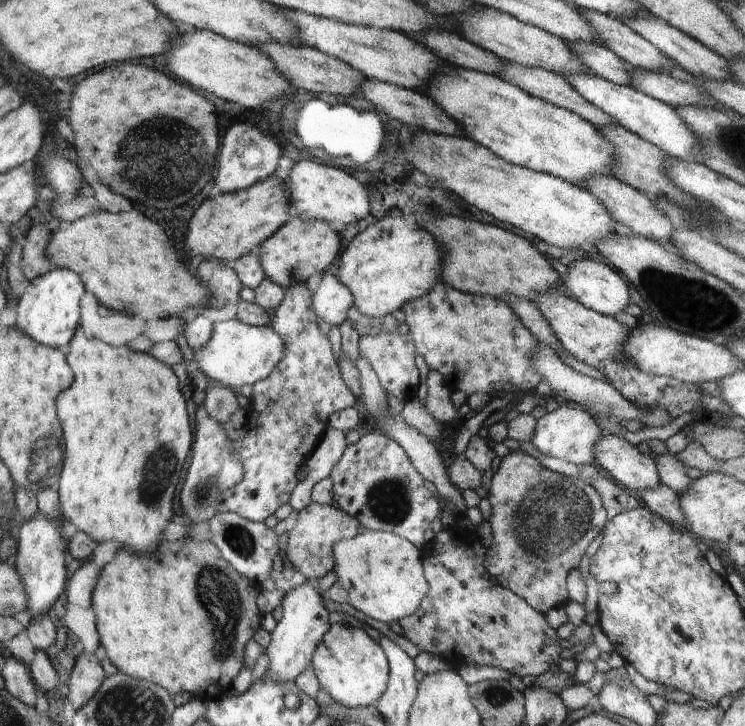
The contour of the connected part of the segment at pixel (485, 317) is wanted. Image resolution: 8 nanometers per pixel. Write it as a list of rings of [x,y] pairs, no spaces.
[[[440,282],[428,295],[412,300],[402,309],[415,349],[424,357],[428,369],[440,372],[451,388],[458,388],[468,396],[477,393],[488,394],[492,393],[492,390],[528,394],[542,380],[542,376],[532,367],[531,362],[540,343],[500,298],[464,293],[452,285]]]

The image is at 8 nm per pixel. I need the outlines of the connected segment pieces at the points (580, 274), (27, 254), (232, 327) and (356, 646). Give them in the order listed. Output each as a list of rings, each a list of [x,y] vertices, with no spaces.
[[[578,258],[570,264],[570,268],[564,270],[564,276],[564,291],[579,304],[586,305],[588,309],[594,309],[595,312],[614,317],[630,304],[630,290],[626,286],[626,282],[618,276],[618,271],[614,272],[605,263]]]
[[[37,223],[28,233],[24,243],[23,267],[30,282],[57,267],[49,255],[54,233],[55,230],[47,223]]]
[[[229,319],[215,322],[208,344],[192,352],[200,370],[212,382],[222,382],[237,392],[241,386],[267,379],[285,358],[287,346],[285,340],[270,326],[255,327]]]
[[[334,623],[319,644],[311,667],[320,688],[324,689],[333,702],[348,708],[370,706],[378,696],[383,696],[390,682],[390,660],[386,660],[382,646],[378,646],[364,629],[346,623]]]

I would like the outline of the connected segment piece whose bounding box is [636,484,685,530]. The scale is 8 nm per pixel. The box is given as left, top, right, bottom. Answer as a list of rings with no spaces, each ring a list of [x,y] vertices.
[[[660,484],[655,490],[641,491],[636,494],[639,501],[652,513],[658,514],[664,521],[671,522],[684,530],[685,520],[679,496],[674,490]]]

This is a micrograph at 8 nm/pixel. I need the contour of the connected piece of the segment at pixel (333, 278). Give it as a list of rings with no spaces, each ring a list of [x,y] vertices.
[[[324,273],[313,293],[312,306],[318,319],[324,319],[331,328],[339,327],[347,320],[348,310],[353,306],[353,294],[336,275]]]

